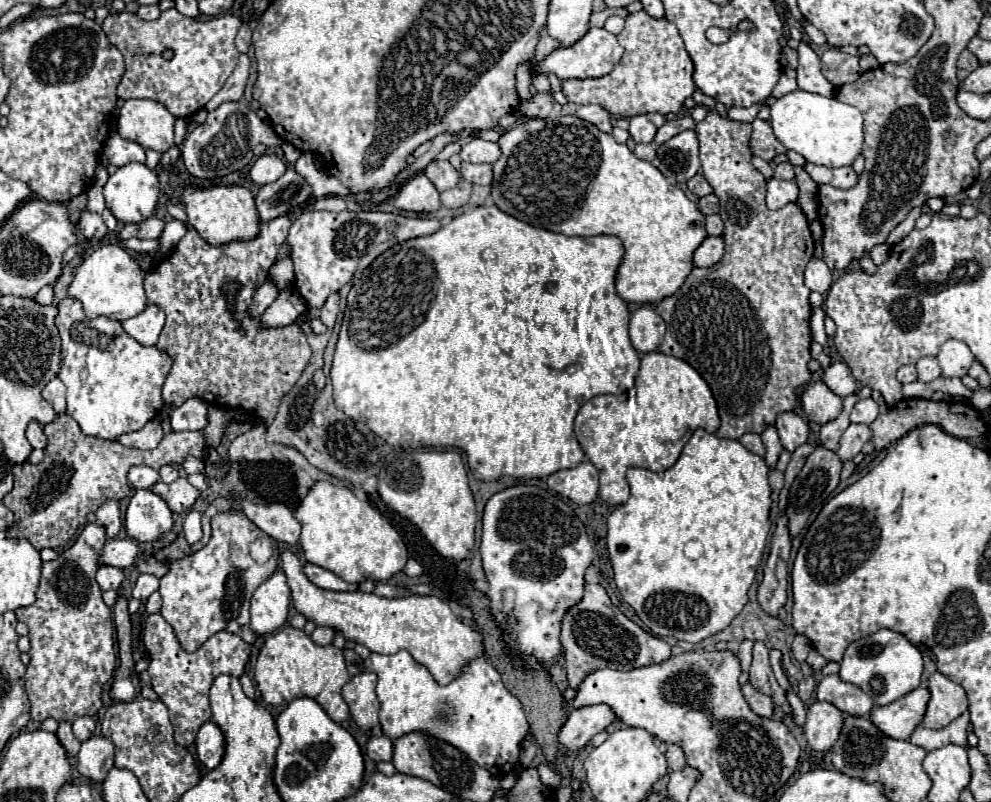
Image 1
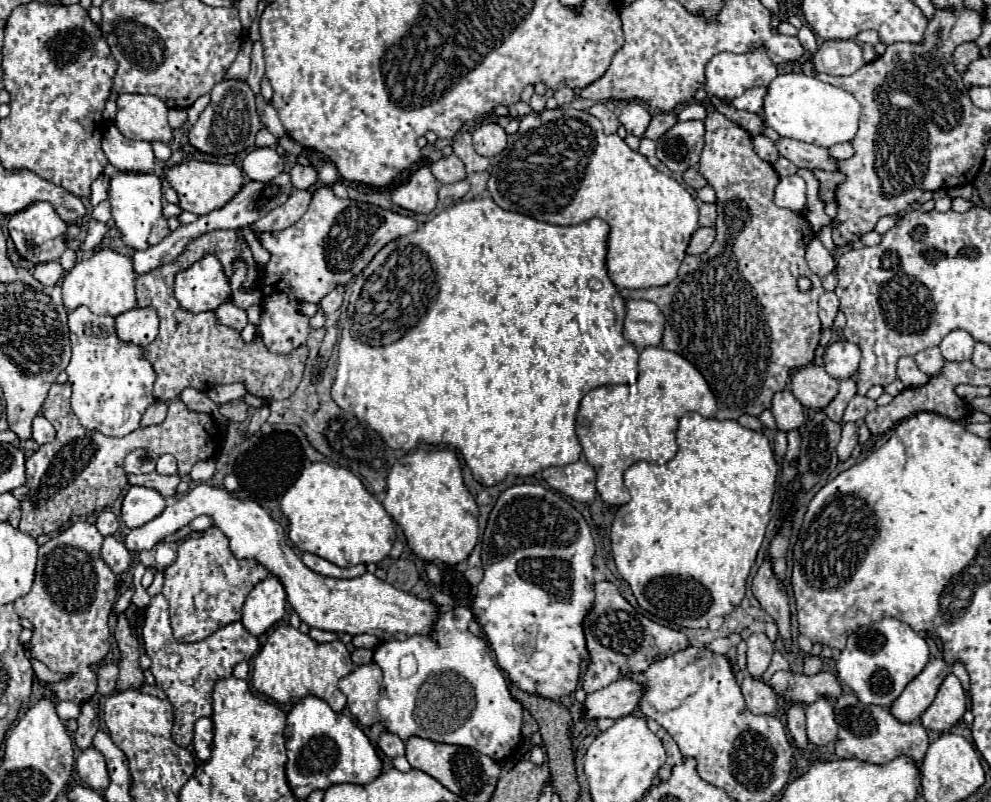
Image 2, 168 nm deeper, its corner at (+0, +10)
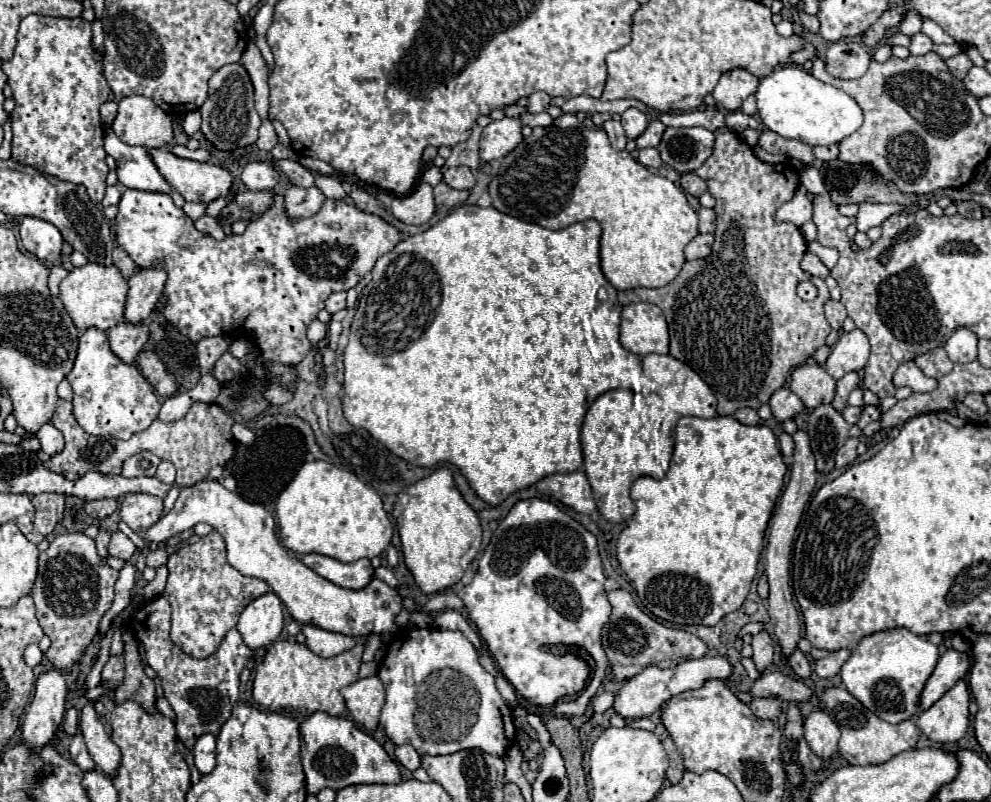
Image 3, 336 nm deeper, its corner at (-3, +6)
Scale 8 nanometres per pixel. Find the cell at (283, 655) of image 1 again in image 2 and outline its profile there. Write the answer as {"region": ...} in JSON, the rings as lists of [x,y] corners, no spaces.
{"region":[[[281,625],[269,633],[265,645],[255,657],[251,683],[259,693],[271,697],[277,703],[287,703],[289,699],[303,699],[307,695],[315,695],[327,701],[333,711],[343,711],[347,699],[337,689],[337,683],[351,671],[351,653],[341,641],[317,643],[309,635],[303,635],[301,631],[293,629],[291,625]]]}

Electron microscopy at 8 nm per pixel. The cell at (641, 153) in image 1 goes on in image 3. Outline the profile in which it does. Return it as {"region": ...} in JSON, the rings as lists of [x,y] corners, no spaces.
{"region":[[[640,149],[640,157],[638,161],[644,165],[644,167],[660,167],[662,161],[660,161],[660,155],[658,155],[658,149]]]}

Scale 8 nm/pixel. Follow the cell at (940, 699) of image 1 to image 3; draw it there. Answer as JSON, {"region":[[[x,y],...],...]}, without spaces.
{"region":[[[958,681],[930,709],[918,715],[916,725],[932,741],[956,743],[968,731],[970,717],[968,705],[970,705],[968,685],[964,681]]]}

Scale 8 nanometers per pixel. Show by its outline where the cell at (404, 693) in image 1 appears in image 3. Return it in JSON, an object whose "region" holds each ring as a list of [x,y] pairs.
{"region":[[[436,627],[404,629],[404,635],[388,645],[378,677],[386,687],[380,725],[396,745],[410,743],[420,755],[448,755],[462,749],[482,749],[490,755],[504,755],[510,749],[516,735],[512,709],[498,693],[496,679],[478,663],[476,649],[464,633]]]}

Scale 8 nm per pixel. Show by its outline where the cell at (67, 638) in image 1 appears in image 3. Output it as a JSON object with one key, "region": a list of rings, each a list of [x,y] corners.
{"region":[[[82,531],[58,535],[50,547],[40,553],[38,577],[30,595],[36,603],[36,619],[52,641],[44,655],[58,671],[78,663],[98,635],[98,625],[114,601],[116,577],[118,571],[98,555],[94,539]]]}

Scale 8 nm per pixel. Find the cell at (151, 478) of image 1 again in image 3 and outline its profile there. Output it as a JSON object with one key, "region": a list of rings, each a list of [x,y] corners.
{"region":[[[142,451],[142,453],[136,453],[130,459],[126,459],[126,463],[122,467],[122,475],[124,477],[142,477],[142,475],[152,477],[156,473],[158,465],[160,465],[160,459],[154,453]]]}

